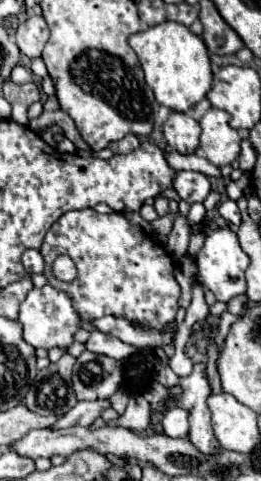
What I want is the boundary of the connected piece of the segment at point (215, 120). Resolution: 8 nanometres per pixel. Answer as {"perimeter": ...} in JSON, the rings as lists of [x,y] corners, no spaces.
{"perimeter":[[[211,107],[203,119],[199,121],[201,125],[201,149],[205,151],[205,157],[217,165],[223,167],[227,163],[233,163],[239,157],[239,135],[235,129],[229,127],[229,115],[221,109]]]}

